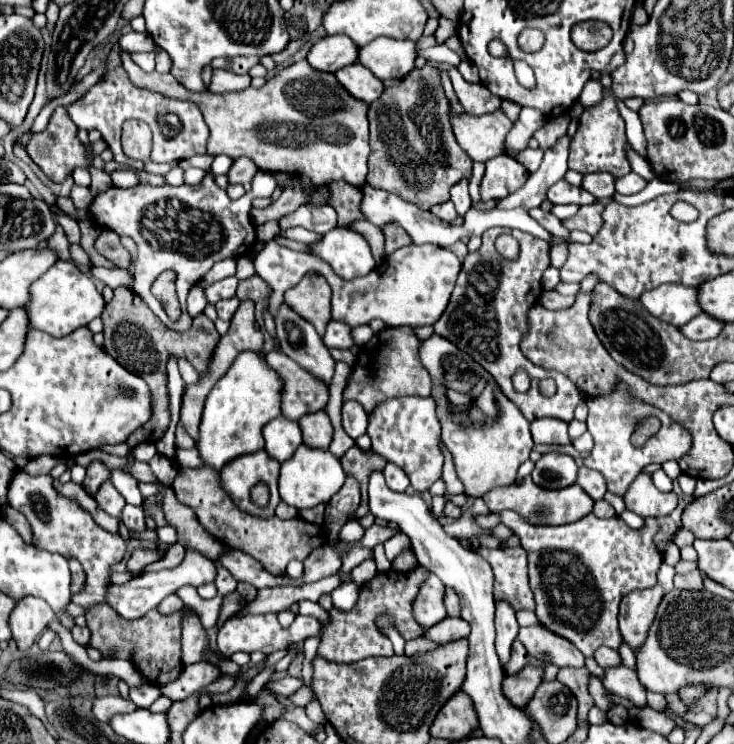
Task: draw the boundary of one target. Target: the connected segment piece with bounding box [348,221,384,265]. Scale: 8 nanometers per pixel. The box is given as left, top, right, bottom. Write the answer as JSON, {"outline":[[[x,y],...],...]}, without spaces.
{"outline":[[[354,221],[352,225],[348,225],[348,229],[360,233],[368,241],[372,255],[374,255],[376,263],[380,265],[384,261],[384,235],[382,235],[382,231],[378,227],[372,227],[368,221]]]}

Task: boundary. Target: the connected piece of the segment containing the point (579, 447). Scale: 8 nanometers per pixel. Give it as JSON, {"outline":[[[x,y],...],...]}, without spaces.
{"outline":[[[586,431],[586,433],[584,433],[582,437],[578,437],[572,445],[574,445],[576,451],[580,451],[580,453],[590,453],[590,451],[592,451],[592,445],[594,445],[594,439],[592,439],[592,435]]]}

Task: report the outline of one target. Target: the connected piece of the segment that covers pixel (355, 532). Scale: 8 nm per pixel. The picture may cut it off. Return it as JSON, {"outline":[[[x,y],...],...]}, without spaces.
{"outline":[[[350,521],[348,525],[342,527],[340,539],[344,539],[344,541],[356,541],[356,539],[360,539],[362,533],[364,533],[364,527],[358,521]]]}

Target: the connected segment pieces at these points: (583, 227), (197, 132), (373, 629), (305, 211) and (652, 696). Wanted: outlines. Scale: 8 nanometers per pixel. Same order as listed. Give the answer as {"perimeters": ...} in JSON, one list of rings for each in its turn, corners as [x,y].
{"perimeters":[[[[602,203],[582,205],[580,211],[578,211],[574,217],[562,221],[562,225],[564,225],[568,231],[578,229],[578,231],[586,231],[586,233],[590,233],[590,235],[596,235],[596,231],[600,231],[600,223],[602,223],[600,211],[604,211],[604,205],[602,205]]],[[[122,67],[114,69],[108,73],[108,77],[100,83],[96,83],[82,101],[68,105],[70,119],[80,127],[80,129],[98,129],[108,143],[108,147],[114,153],[114,161],[124,165],[124,167],[134,167],[134,169],[144,169],[142,161],[130,159],[124,155],[122,145],[120,145],[120,131],[122,123],[126,119],[138,119],[148,123],[154,135],[154,147],[150,159],[154,163],[168,163],[174,159],[190,159],[194,155],[204,155],[206,153],[206,141],[208,141],[208,127],[204,123],[204,117],[198,109],[196,103],[192,101],[182,101],[182,99],[170,99],[164,97],[156,91],[140,89],[134,87]]],[[[414,567],[410,573],[378,573],[370,583],[366,583],[360,591],[360,603],[356,603],[356,607],[352,611],[336,611],[332,609],[332,623],[324,627],[322,631],[322,641],[318,645],[318,655],[328,659],[328,661],[336,661],[336,663],[354,663],[366,657],[388,657],[390,655],[390,639],[378,629],[376,619],[386,613],[394,619],[394,627],[402,633],[404,639],[416,639],[424,633],[424,627],[420,627],[414,619],[412,619],[412,599],[416,597],[416,587],[420,587],[420,583],[424,581],[424,575],[428,575],[428,571],[424,571],[422,567]]],[[[302,205],[294,213],[288,213],[280,219],[280,227],[304,227],[314,233],[328,233],[330,229],[336,227],[336,211],[332,205],[316,207],[316,205]]],[[[650,691],[646,692],[647,696],[647,703],[650,705],[651,708],[658,712],[663,712],[667,707],[667,702],[662,694],[652,693]]]]}

